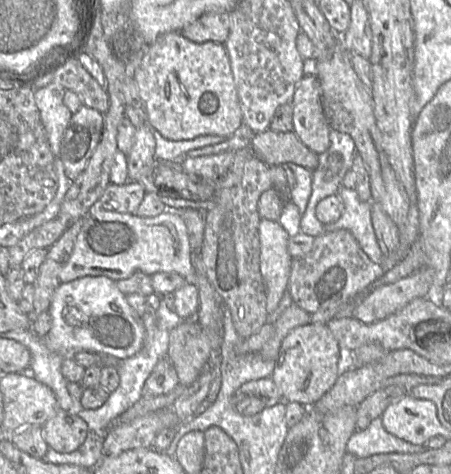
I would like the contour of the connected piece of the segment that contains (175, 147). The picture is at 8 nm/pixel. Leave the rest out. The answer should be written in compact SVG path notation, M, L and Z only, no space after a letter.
M152 129L152 132L155 139L155 158L169 161L181 161L191 150L216 145L227 139L217 135L203 135L189 140L169 140L156 129Z

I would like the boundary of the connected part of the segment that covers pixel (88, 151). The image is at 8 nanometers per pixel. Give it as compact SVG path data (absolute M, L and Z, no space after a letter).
M84 104L72 115L64 131L59 151L65 174L71 182L85 169L97 147L103 123L104 113Z

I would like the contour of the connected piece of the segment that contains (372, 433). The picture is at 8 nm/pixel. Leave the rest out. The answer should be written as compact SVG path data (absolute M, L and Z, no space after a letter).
M381 416L372 420L365 430L356 430L346 445L347 452L357 458L384 453L419 453L426 449L426 444L414 445L387 432Z

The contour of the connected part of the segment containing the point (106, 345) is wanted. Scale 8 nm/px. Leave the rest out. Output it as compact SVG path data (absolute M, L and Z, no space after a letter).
M84 276L59 283L48 312L51 327L43 341L49 350L64 357L71 357L78 351L90 351L119 361L135 355L143 347L145 327L142 317L130 307L116 281L107 276Z

